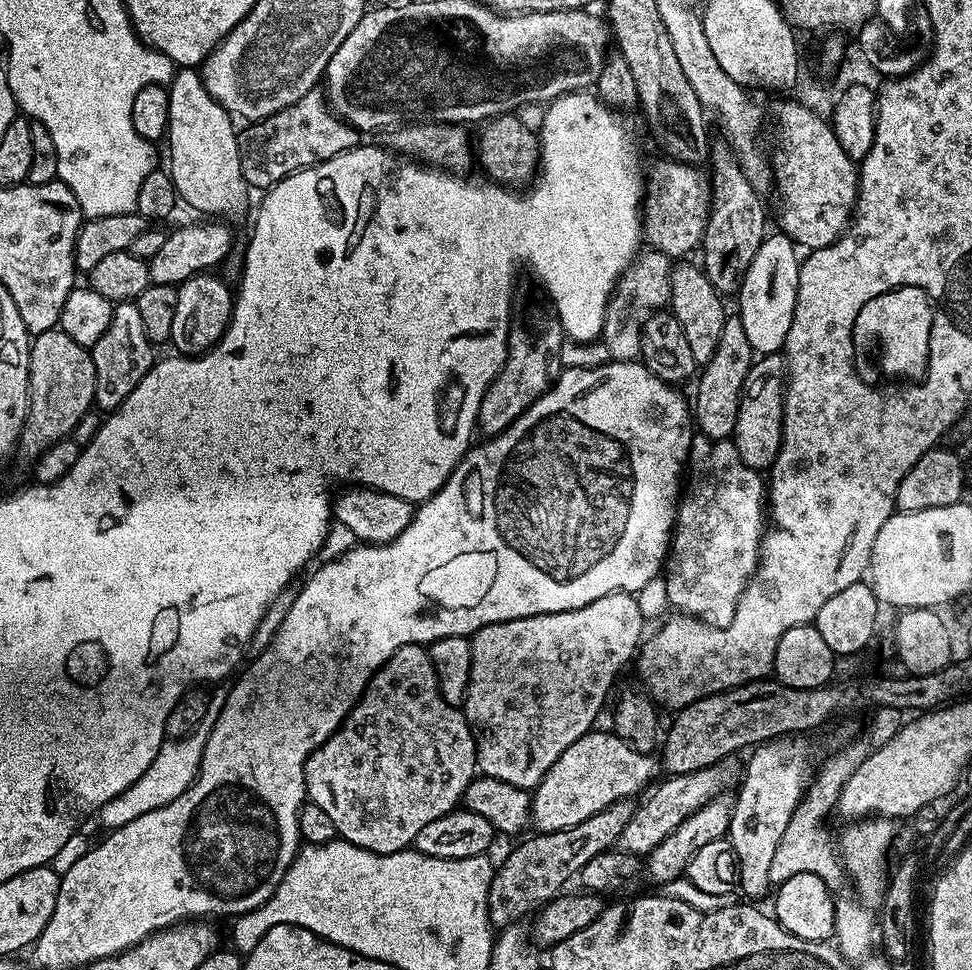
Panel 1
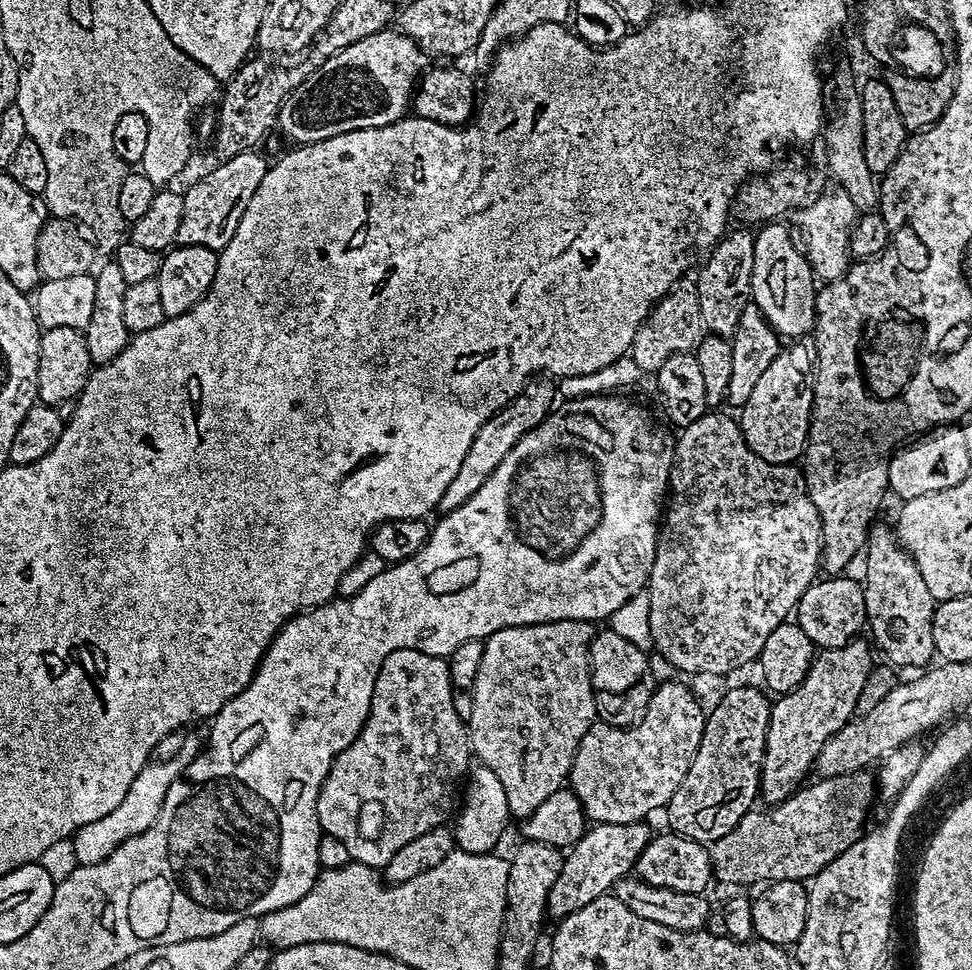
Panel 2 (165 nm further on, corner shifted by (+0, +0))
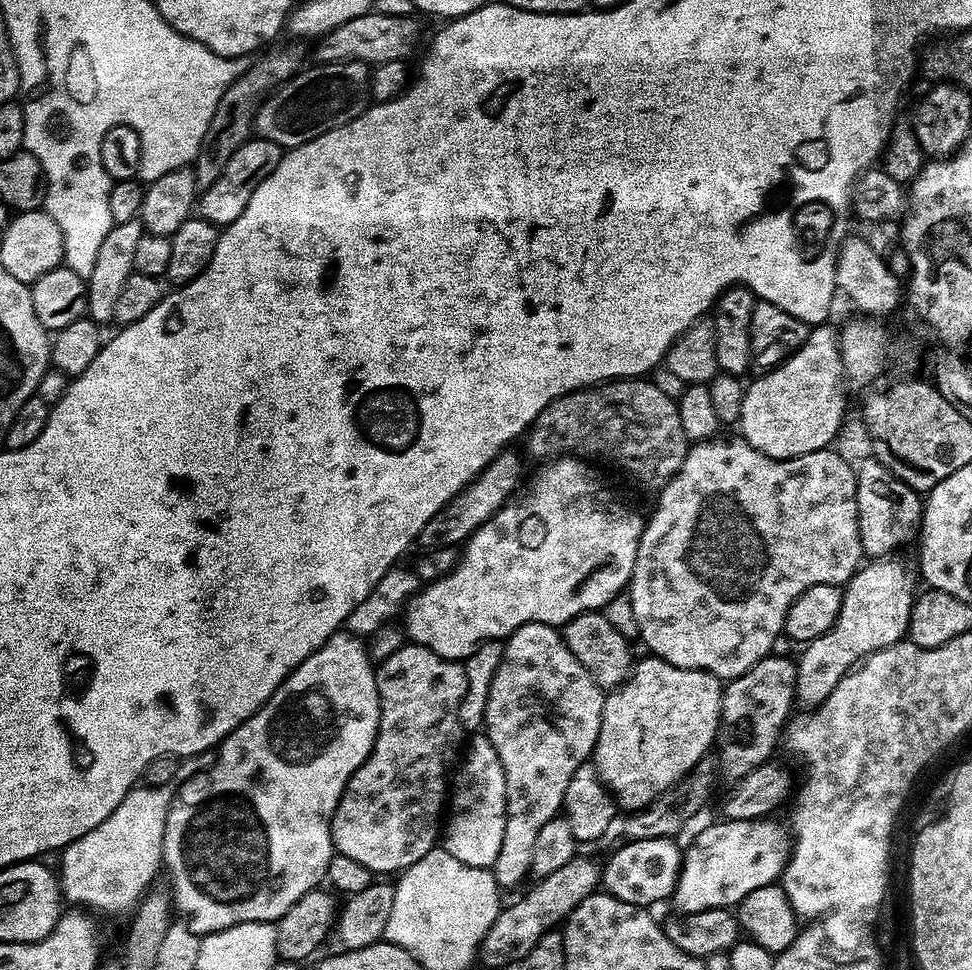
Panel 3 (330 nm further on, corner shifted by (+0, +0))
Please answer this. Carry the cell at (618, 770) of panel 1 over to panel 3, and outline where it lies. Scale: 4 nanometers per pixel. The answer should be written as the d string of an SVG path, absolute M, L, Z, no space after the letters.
M659 656L637 659L632 673L618 688L604 696L602 726L598 730L596 751L590 760L596 766L600 781L608 787L617 805L624 808L647 809L662 793L679 784L692 767L709 755L720 730L720 707L724 690L718 676L689 668L679 668Z

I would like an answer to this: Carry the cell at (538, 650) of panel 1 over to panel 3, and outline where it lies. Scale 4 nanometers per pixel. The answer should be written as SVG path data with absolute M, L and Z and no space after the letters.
M523 624L521 628L514 630L506 637L502 666L498 666L498 674L494 674L494 682L490 684L490 702L486 702L486 718L483 727L483 731L502 762L502 770L506 778L506 814L508 821L506 822L506 830L502 834L502 850L498 850L498 858L492 863L490 869L501 889L507 890L507 888L514 887L515 884L522 883L524 879L529 879L534 862L534 846L537 845L538 830L542 830L542 826L546 826L546 822L550 822L550 818L557 816L563 809L564 795L570 786L570 778L574 778L574 770L578 770L578 766L589 763L592 753L596 751L596 739L598 738L598 730L602 726L603 709L604 696L602 690L596 685L594 678L590 678L590 674L582 666L582 662L578 662L578 658L574 658L574 654L570 654L563 635L553 625Z

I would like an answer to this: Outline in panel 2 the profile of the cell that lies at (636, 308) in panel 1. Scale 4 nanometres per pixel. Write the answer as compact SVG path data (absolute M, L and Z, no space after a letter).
M681 278L652 307L652 313L644 319L638 334L634 334L630 355L646 374L654 374L662 366L662 362L666 362L666 358L670 358L670 354L692 352L705 334L702 309L698 307L696 281L692 278Z

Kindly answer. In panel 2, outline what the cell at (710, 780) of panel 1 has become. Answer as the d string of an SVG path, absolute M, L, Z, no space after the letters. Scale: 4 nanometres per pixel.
M644 822L593 823L583 838L573 848L567 849L558 879L554 881L554 886L550 886L547 915L559 922L582 910L582 906L590 906L594 898L609 895L614 885L635 869L642 850L646 850L654 835L653 829L648 829L648 826Z

